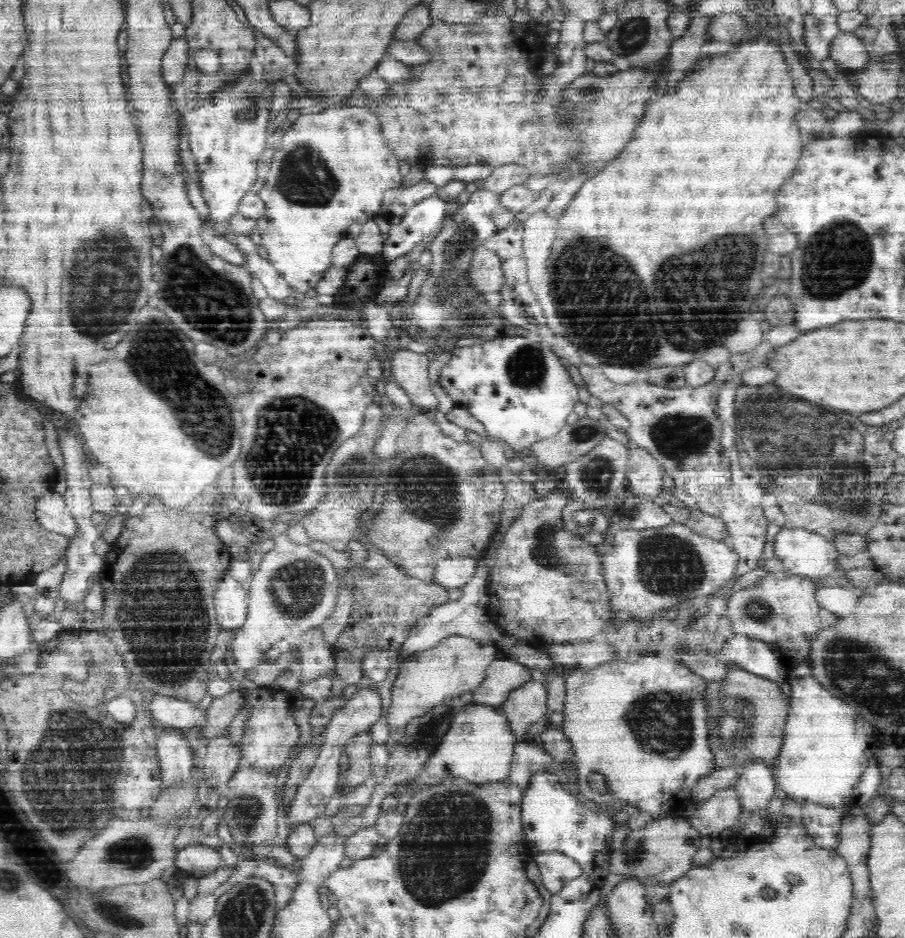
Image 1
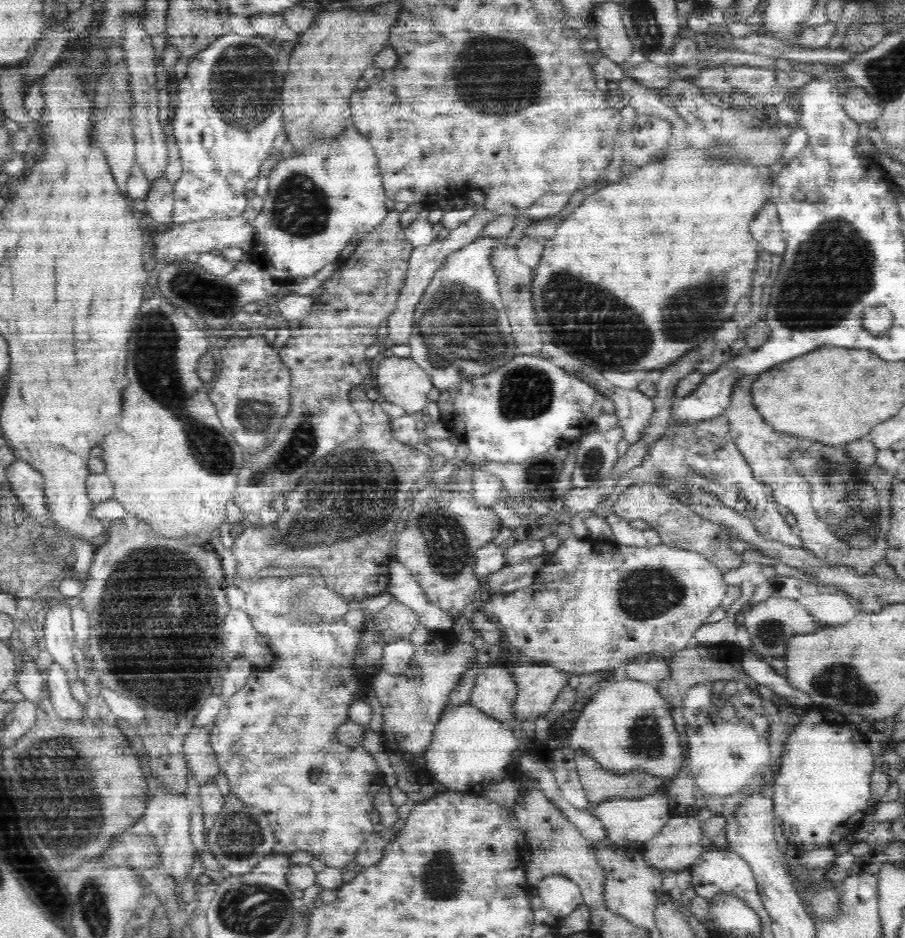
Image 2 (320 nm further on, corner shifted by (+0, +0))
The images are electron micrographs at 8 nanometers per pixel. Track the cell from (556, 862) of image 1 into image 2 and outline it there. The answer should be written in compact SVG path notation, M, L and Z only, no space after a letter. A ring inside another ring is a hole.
M547 875L536 886L550 914L561 919L583 902L579 884L564 875Z

